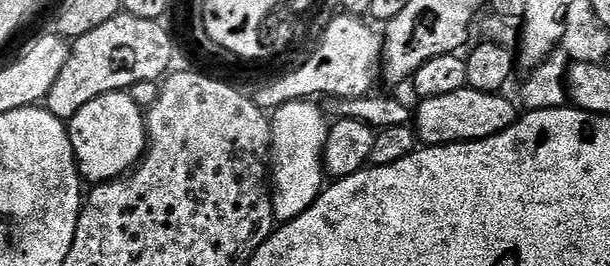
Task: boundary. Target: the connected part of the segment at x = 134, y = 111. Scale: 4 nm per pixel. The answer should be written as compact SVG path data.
M128 91L103 94L95 98L95 102L87 102L87 106L79 110L79 114L71 117L67 121L69 141L82 181L96 186L106 180L117 180L126 172L133 171L141 163L149 143L145 118L146 113L139 106L135 106Z

